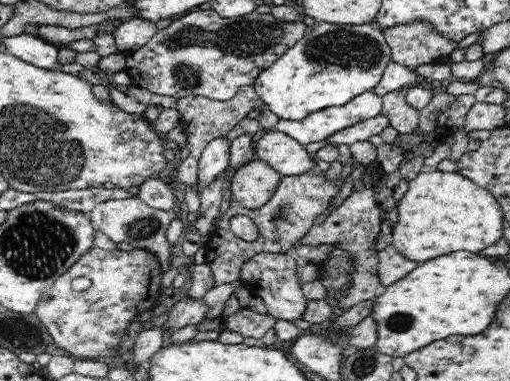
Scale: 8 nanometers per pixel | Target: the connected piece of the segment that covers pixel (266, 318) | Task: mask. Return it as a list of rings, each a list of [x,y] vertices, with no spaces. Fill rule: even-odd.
[[[240,309],[235,314],[224,317],[222,321],[228,330],[238,332],[243,337],[250,336],[260,340],[270,328],[273,328],[277,319],[273,316],[259,314],[252,310]]]

